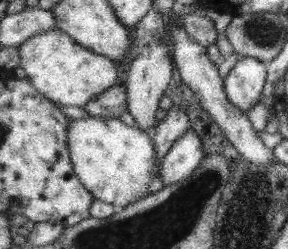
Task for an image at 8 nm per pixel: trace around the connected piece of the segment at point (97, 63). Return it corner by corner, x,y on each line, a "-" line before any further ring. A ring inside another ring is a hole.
58,28
34,34
22,42
18,49
20,67
25,70
30,83
40,94
58,105
82,108
118,82
118,70
114,61
88,50

